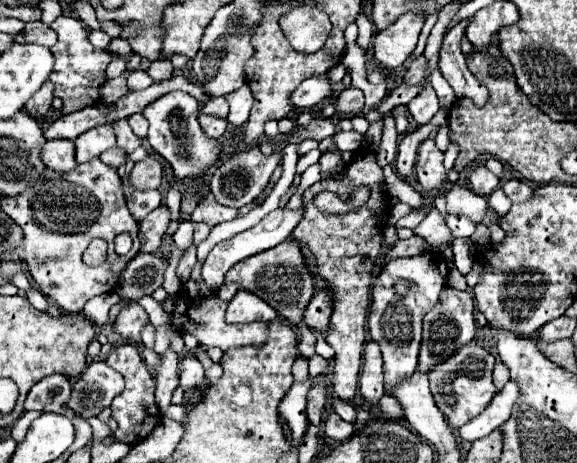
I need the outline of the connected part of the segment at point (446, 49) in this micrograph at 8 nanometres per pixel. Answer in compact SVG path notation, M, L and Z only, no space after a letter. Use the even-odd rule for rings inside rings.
M468 20L460 22L444 36L444 42L440 48L438 70L442 72L446 82L454 88L458 98L470 98L478 106L484 106L488 100L488 90L476 80L476 76L472 76L472 72L466 66L466 56L460 50L460 40L464 38L466 24Z

